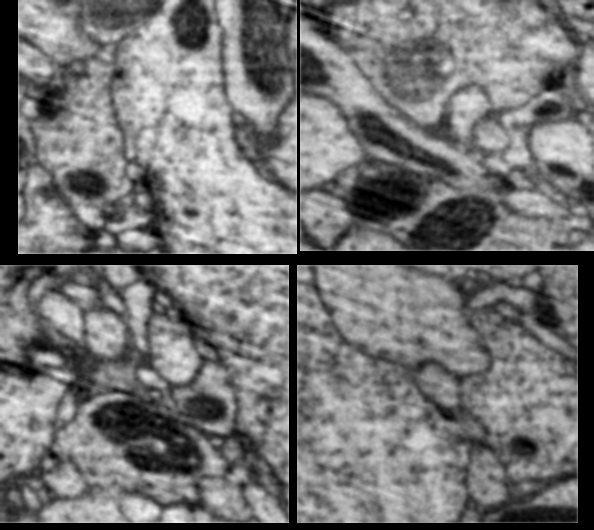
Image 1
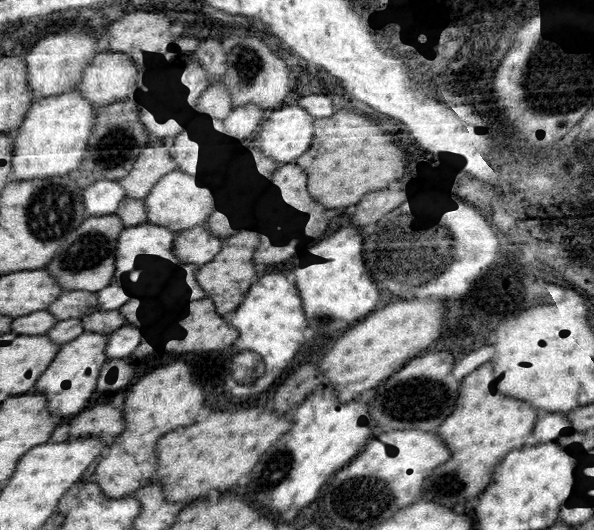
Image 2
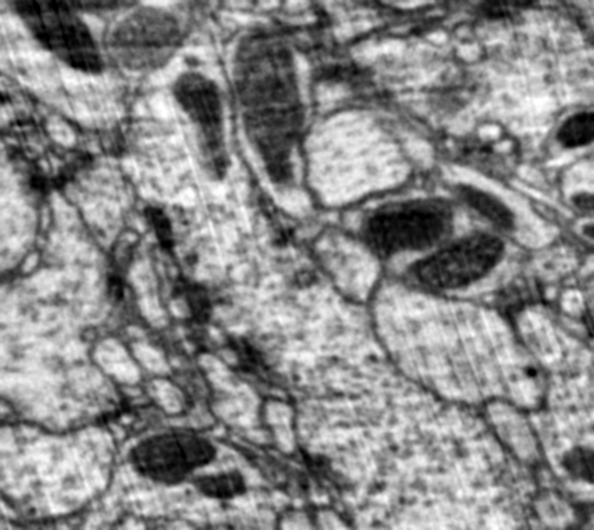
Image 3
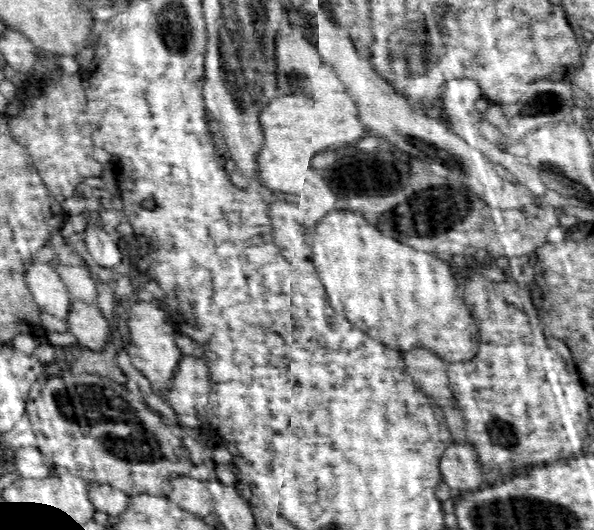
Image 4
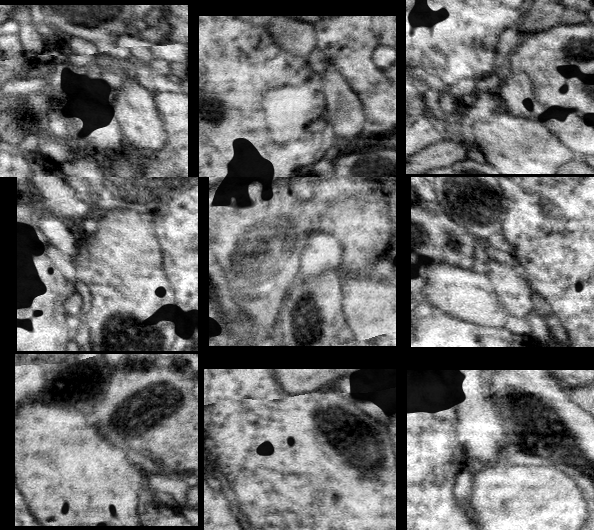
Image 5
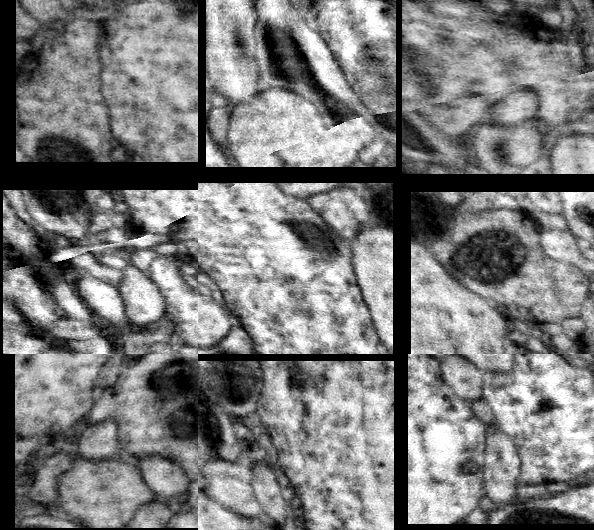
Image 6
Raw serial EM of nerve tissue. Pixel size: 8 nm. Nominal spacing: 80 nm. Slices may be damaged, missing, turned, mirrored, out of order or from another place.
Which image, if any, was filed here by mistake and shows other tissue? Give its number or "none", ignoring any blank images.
2

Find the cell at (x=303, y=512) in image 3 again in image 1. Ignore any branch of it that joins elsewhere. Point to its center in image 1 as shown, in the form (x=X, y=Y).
(x=218, y=496)

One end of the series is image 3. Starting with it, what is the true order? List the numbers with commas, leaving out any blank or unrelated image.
3, 4, 1, 6, 5

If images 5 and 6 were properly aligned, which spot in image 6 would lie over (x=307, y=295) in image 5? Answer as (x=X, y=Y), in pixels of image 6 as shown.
(x=501, y=125)

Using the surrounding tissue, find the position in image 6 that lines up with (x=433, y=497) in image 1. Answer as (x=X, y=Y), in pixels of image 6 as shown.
(x=448, y=498)

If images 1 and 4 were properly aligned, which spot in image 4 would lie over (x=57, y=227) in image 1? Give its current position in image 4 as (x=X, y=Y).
(x=19, y=203)

